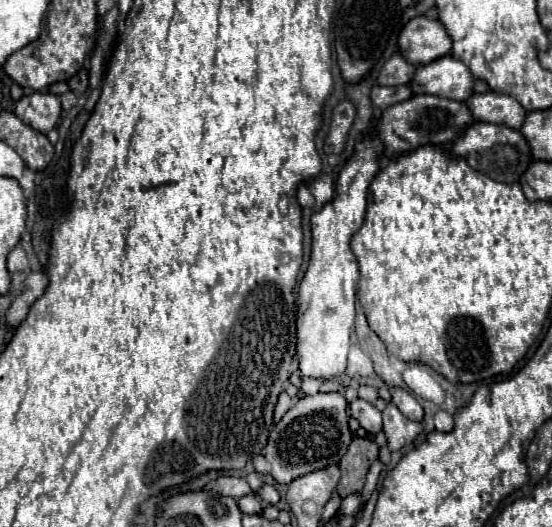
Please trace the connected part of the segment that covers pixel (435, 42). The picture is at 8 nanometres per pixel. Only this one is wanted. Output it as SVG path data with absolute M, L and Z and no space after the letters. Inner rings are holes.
M415 17L399 33L403 57L415 65L427 65L451 53L453 41L439 19Z

